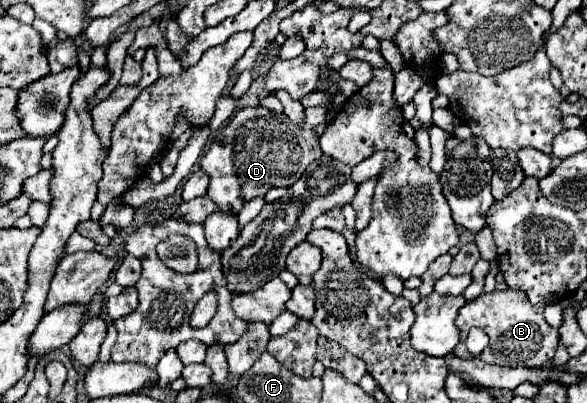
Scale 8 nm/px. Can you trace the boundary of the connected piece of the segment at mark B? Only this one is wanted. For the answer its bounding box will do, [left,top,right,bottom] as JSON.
[454,290,560,366]

